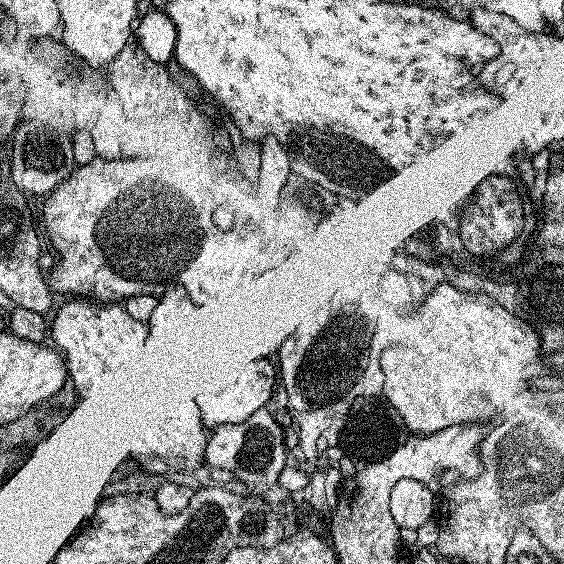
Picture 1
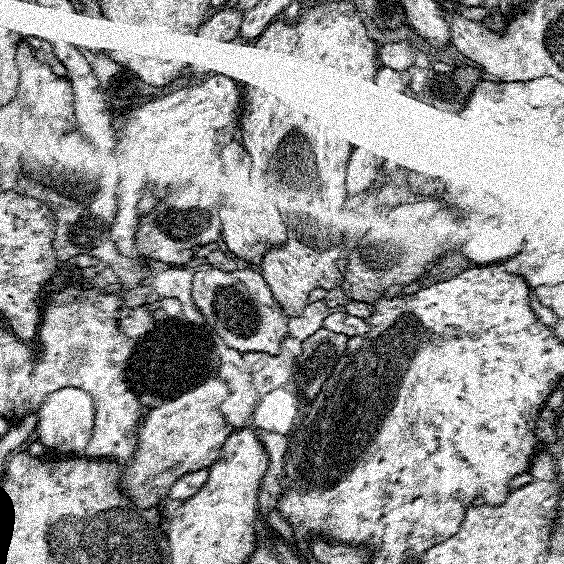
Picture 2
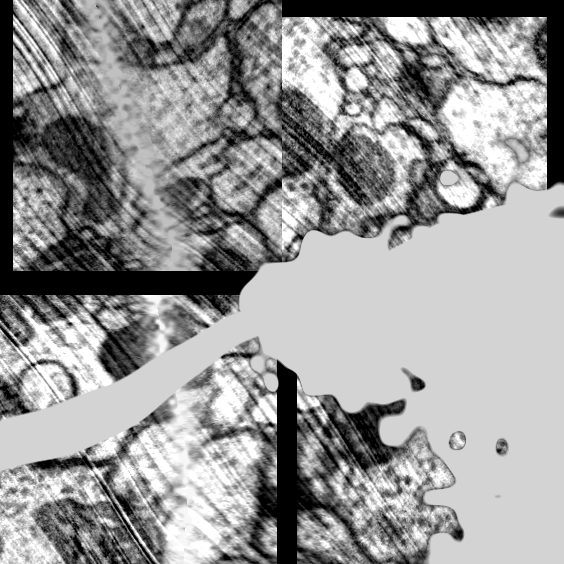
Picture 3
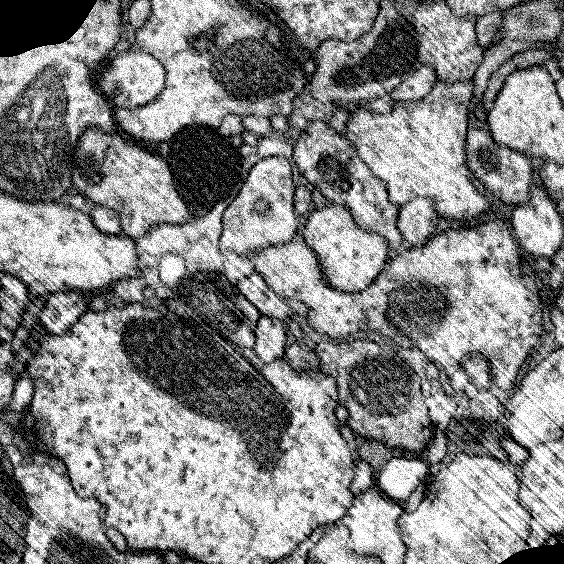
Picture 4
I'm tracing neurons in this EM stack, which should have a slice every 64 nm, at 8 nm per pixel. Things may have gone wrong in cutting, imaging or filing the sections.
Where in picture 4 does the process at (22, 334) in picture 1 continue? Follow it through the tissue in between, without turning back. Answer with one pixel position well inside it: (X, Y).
(507, 174)

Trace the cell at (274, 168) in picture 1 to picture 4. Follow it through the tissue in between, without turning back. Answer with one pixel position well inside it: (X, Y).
(269, 336)

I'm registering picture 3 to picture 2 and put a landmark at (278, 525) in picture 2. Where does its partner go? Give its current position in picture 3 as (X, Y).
(331, 505)

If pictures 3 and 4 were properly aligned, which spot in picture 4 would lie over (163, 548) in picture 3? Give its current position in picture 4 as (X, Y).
(37, 211)

